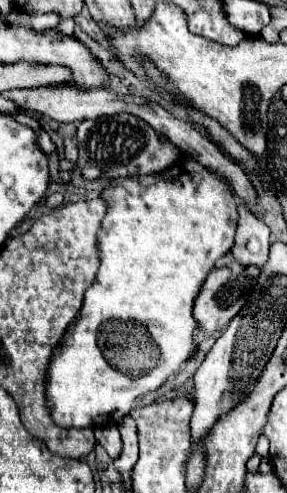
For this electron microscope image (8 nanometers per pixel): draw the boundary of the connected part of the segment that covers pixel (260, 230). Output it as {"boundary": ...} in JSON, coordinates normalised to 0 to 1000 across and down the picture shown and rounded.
{"boundary":[[[833,412],[833,456],[798,517],[840,538],[916,538],[937,521],[937,460],[847,412]]]}

